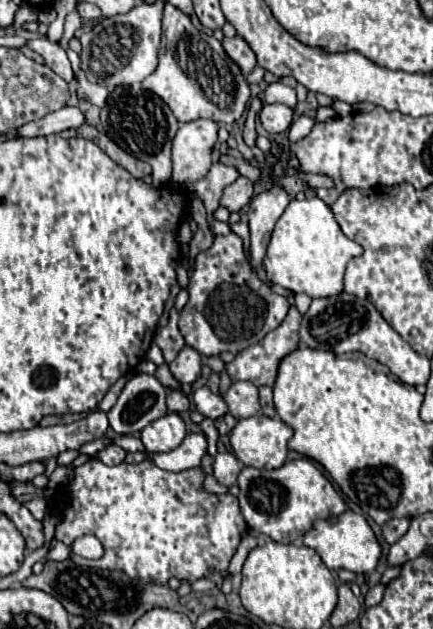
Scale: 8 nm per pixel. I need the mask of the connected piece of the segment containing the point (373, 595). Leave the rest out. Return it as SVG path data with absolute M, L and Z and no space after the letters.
M381 584L373 586L373 588L367 592L367 596L365 596L365 606L367 606L367 608L377 606L377 602L381 602L381 598L383 598L383 590L385 590L385 586L381 586Z

